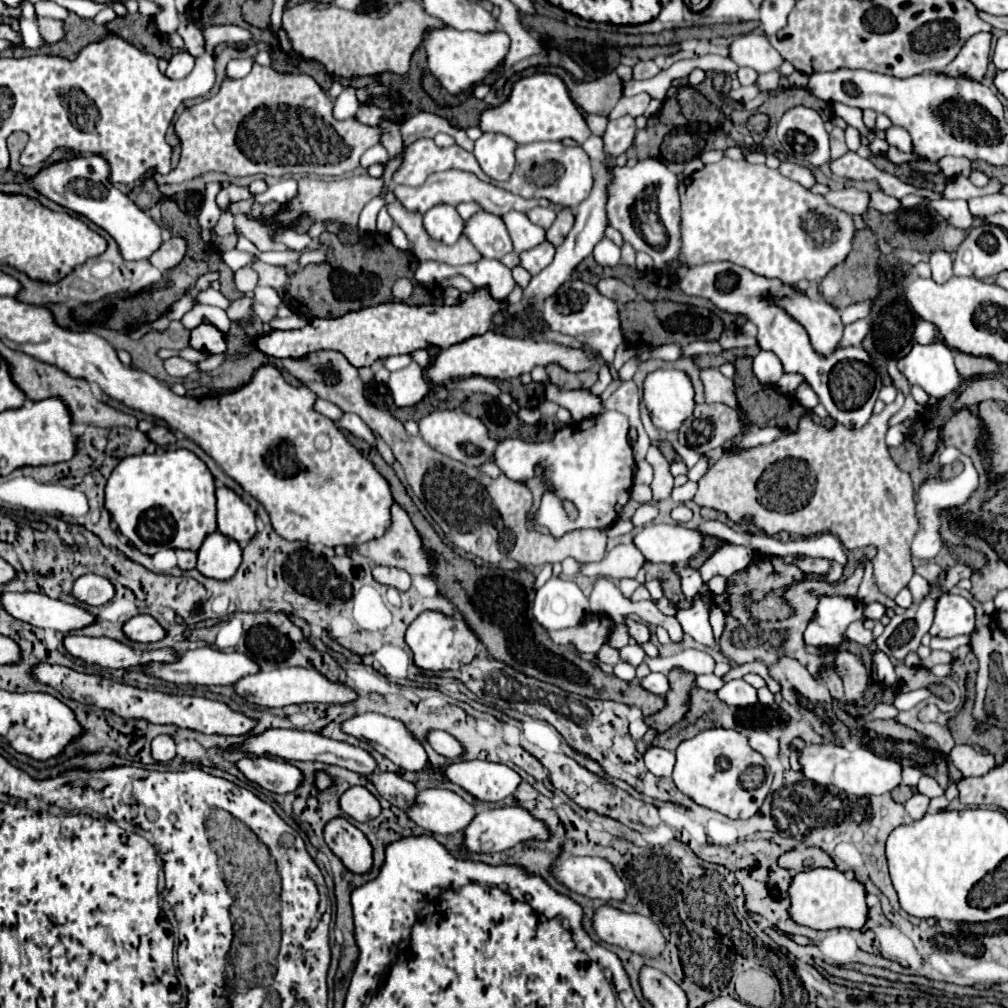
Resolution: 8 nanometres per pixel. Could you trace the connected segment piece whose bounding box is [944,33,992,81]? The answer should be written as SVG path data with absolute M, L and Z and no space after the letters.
M976 33L966 41L958 57L944 69L948 75L958 75L966 73L968 77L982 81L988 65L988 55L990 55L990 45L992 45L992 33Z

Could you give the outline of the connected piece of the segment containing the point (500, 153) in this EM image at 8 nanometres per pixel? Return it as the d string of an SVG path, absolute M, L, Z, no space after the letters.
M482 133L474 143L474 157L482 171L494 181L506 181L514 171L514 149L518 145L500 133Z

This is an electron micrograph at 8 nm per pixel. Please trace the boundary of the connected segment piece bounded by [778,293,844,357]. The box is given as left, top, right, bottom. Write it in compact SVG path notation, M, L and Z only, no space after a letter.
M794 293L792 297L778 299L778 305L804 325L816 353L826 357L838 349L844 323L840 321L840 313L830 303L824 299L814 301L804 293Z

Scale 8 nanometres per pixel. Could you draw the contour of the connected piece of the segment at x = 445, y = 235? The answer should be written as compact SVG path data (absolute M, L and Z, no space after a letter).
M436 205L428 213L424 213L422 225L426 233L444 245L452 245L462 235L462 217L456 213L452 205Z

